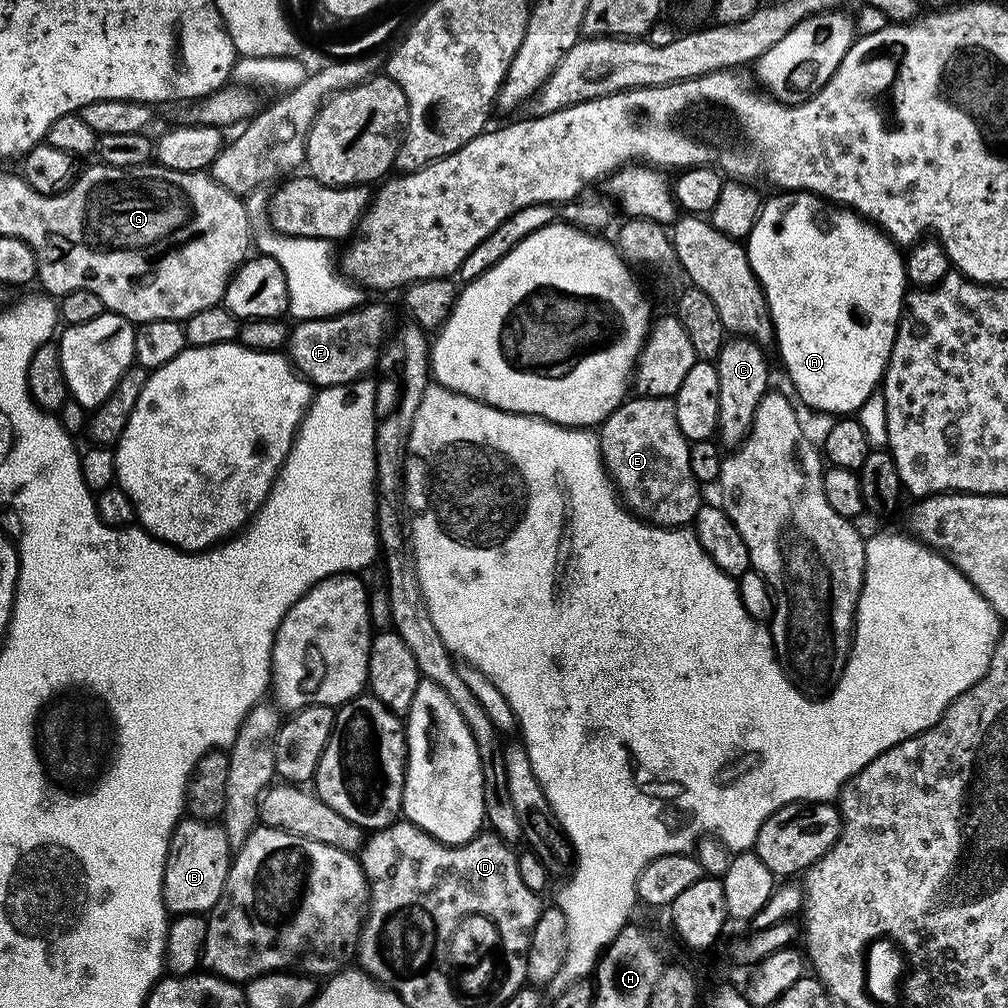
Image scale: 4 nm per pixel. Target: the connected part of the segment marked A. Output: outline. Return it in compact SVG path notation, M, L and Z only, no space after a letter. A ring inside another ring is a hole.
M780 192L774 194L761 205L754 229L746 237L745 248L748 261L755 276L763 287L767 298L768 309L771 312L775 347L778 346L780 358L784 368L792 380L803 402L817 408L820 412L836 412L832 414L856 414L866 402L866 398L877 391L883 381L884 369L888 366L888 359L896 341L896 327L900 325L900 313L904 306L906 295L906 277L904 275L904 256L901 249L892 243L891 238L881 232L871 220L853 212L847 206L830 206L823 196L816 196L812 192Z

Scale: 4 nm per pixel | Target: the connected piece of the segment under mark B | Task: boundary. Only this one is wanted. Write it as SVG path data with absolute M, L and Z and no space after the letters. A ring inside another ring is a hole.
M191 818L181 819L168 840L162 878L165 909L173 917L211 913L218 898L222 898L233 859L233 845L229 844L228 835L219 823Z

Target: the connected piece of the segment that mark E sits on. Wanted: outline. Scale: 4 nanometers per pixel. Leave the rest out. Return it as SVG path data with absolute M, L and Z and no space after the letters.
M663 396L625 399L599 425L600 457L629 512L657 528L682 528L696 519L702 503L702 486L690 470L690 441L682 434L676 405Z

